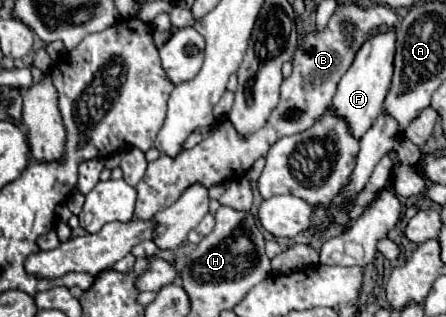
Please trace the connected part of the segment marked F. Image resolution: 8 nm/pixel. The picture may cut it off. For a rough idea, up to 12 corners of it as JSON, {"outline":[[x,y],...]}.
{"outline":[[395,27],[371,35],[333,97],[361,137],[383,111]]}

